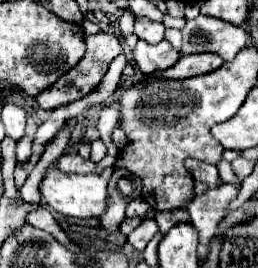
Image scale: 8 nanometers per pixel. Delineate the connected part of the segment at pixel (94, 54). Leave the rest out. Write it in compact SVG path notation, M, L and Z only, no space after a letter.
M110 33L86 35L86 55L84 55L84 59L82 59L72 71L68 71L66 75L62 75L52 87L44 89L44 91L36 97L38 105L40 105L42 109L56 109L56 107L62 107L62 105L66 105L66 103L72 103L72 101L76 101L76 99L86 97L86 95L102 81L104 73L108 71L110 61L112 61L116 55L120 55L120 53L122 53L122 45L120 45L120 41L118 41L116 35L110 35Z

